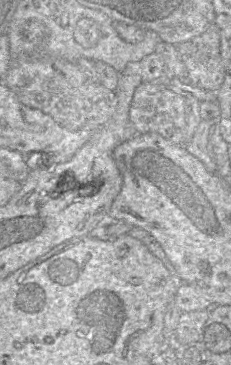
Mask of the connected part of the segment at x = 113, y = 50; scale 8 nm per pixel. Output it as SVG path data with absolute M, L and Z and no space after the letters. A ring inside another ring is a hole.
M109 16L107 18L103 24L98 24L98 41L91 47L83 47L81 58L106 62L121 72L128 63L155 52L162 42L154 30L147 30L142 41L127 42L116 31L116 22Z

